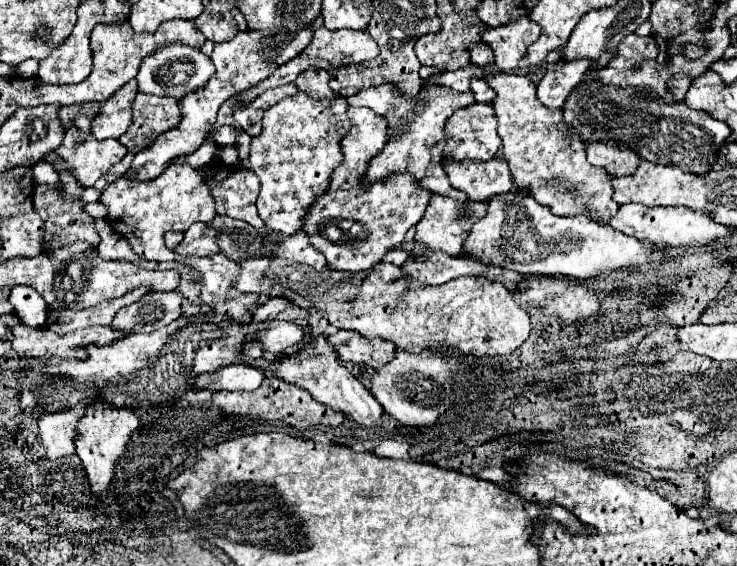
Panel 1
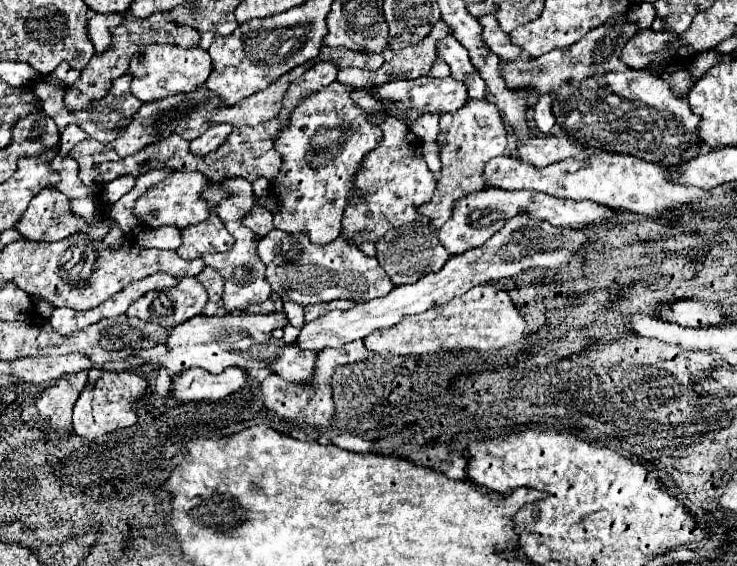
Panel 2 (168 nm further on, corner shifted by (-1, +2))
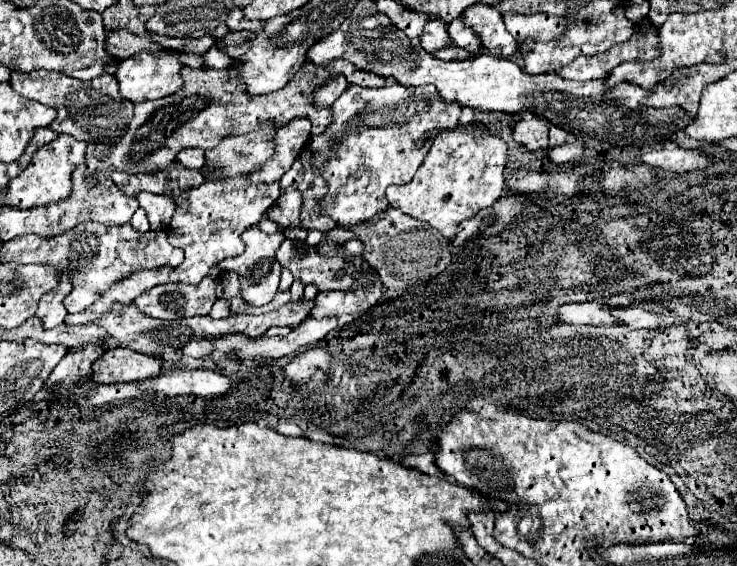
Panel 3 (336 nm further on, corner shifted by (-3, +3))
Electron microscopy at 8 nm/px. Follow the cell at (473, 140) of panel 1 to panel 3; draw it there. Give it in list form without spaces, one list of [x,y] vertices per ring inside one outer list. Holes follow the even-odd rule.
[[[465,126],[445,128],[437,134],[431,150],[427,152],[421,168],[409,184],[389,186],[387,200],[393,208],[429,222],[445,238],[457,234],[461,220],[475,216],[481,208],[491,206],[503,194],[503,170],[507,162],[507,142],[501,136],[485,132],[465,132]]]

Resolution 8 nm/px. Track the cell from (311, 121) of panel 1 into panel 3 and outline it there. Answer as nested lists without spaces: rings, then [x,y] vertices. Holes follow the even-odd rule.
[[[349,84],[345,92],[331,106],[333,120],[321,136],[311,136],[307,146],[313,152],[313,172],[321,172],[327,182],[327,194],[321,196],[319,208],[329,216],[339,228],[349,230],[353,224],[373,218],[377,212],[389,208],[385,188],[391,184],[407,184],[417,168],[421,166],[429,144],[443,128],[453,128],[459,124],[461,106],[445,104],[437,96],[437,88],[427,84],[425,88],[405,88],[401,84],[385,84],[381,88],[365,88],[359,84]]]

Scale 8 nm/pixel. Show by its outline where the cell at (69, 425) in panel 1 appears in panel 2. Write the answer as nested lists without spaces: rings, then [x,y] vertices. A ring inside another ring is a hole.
[[[79,371],[65,375],[57,383],[45,387],[39,399],[35,401],[41,417],[53,427],[71,429],[73,405],[77,403],[85,383],[87,383],[87,371]]]

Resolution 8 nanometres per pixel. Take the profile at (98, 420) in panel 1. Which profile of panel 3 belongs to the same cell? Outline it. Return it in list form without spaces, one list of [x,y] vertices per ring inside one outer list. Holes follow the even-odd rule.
[[[115,348],[105,352],[93,364],[93,382],[117,384],[117,382],[139,382],[157,376],[161,370],[161,358],[133,352],[129,348]]]

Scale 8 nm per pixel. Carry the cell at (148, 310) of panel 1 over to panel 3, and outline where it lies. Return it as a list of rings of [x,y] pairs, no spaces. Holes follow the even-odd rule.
[[[209,276],[197,286],[161,284],[135,298],[135,306],[161,320],[177,320],[185,316],[205,316],[215,304],[215,280]]]

